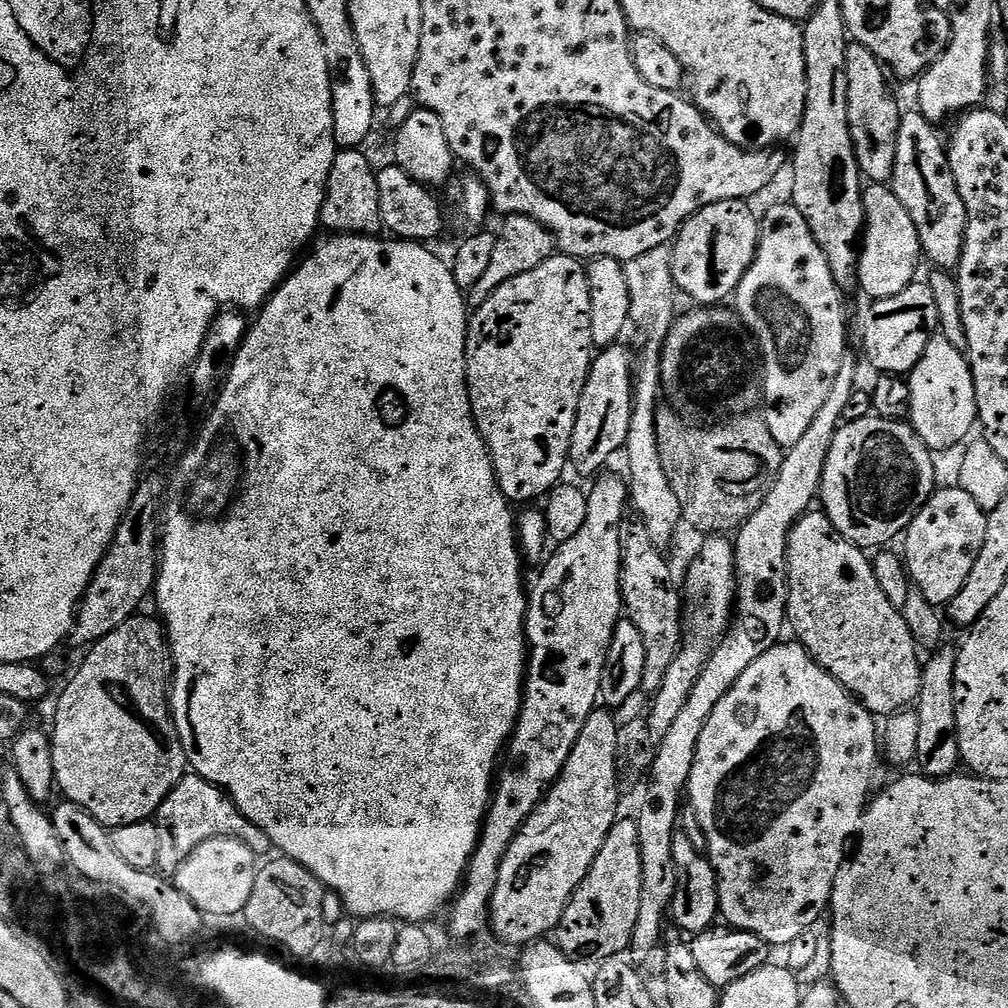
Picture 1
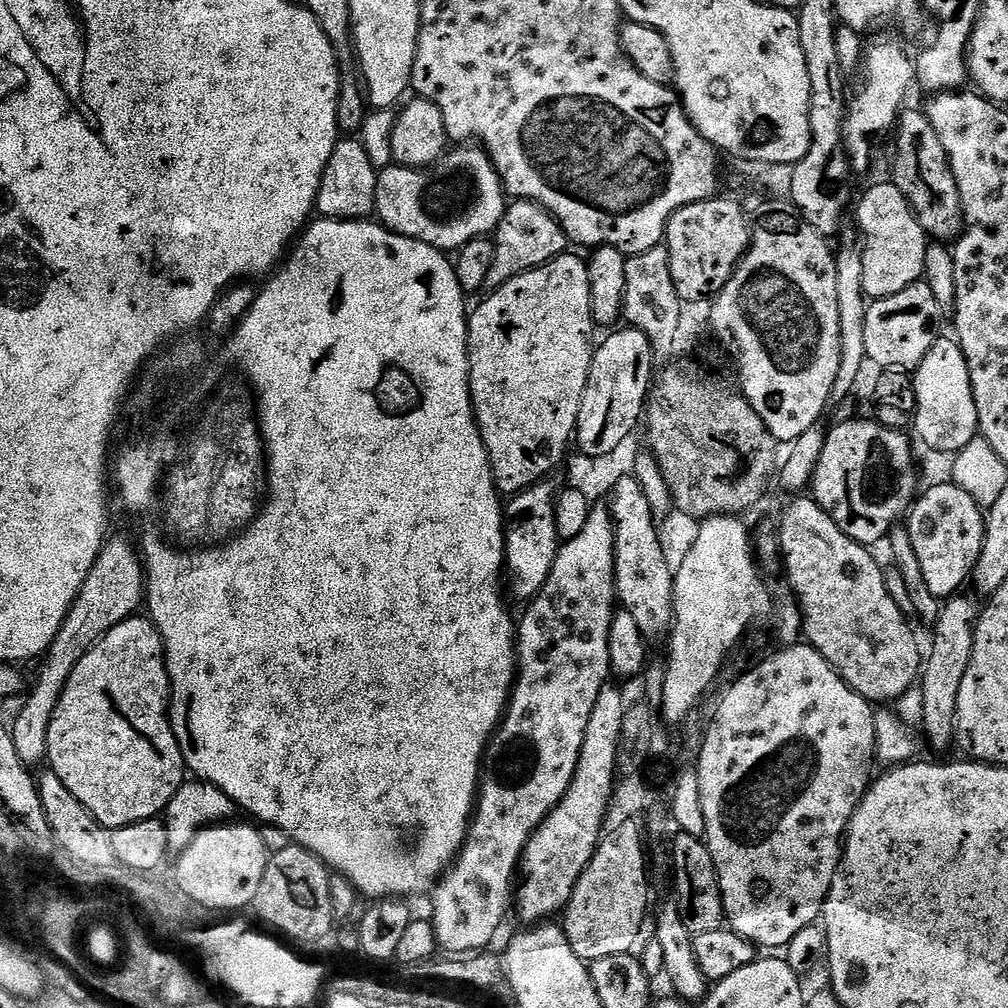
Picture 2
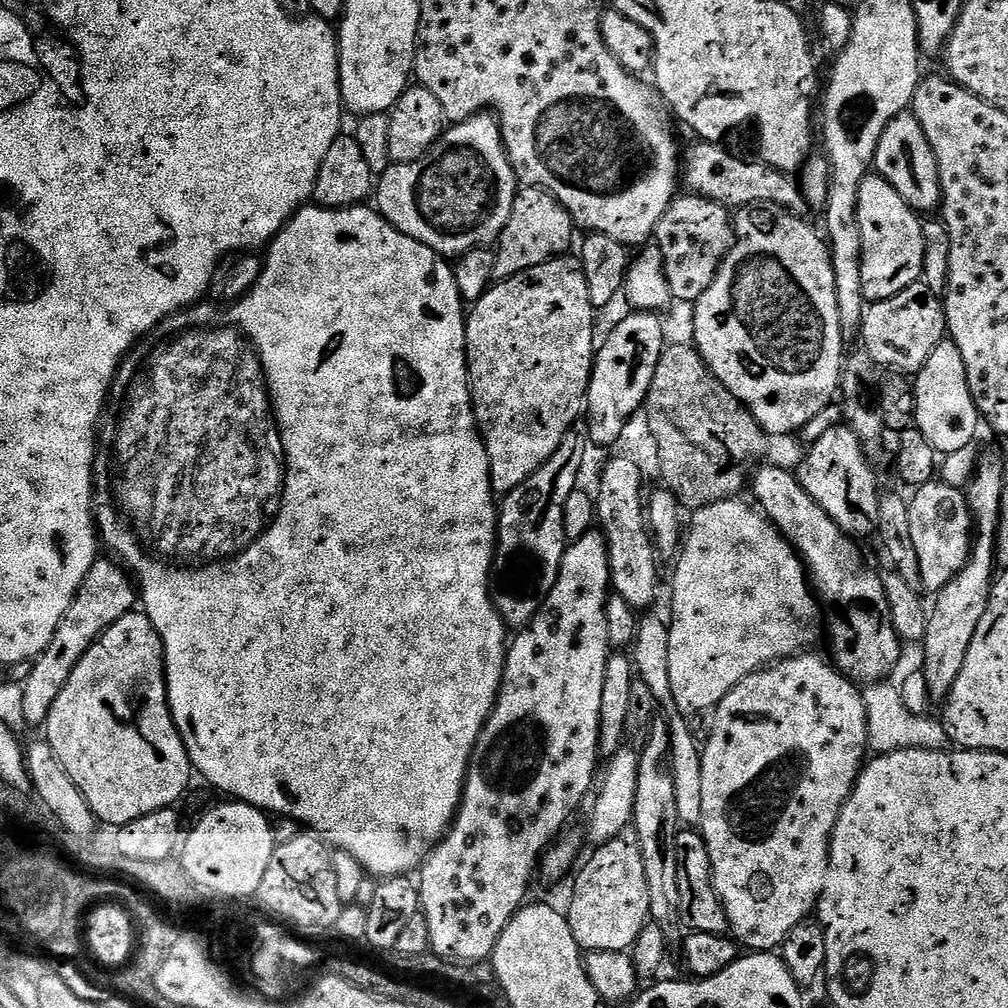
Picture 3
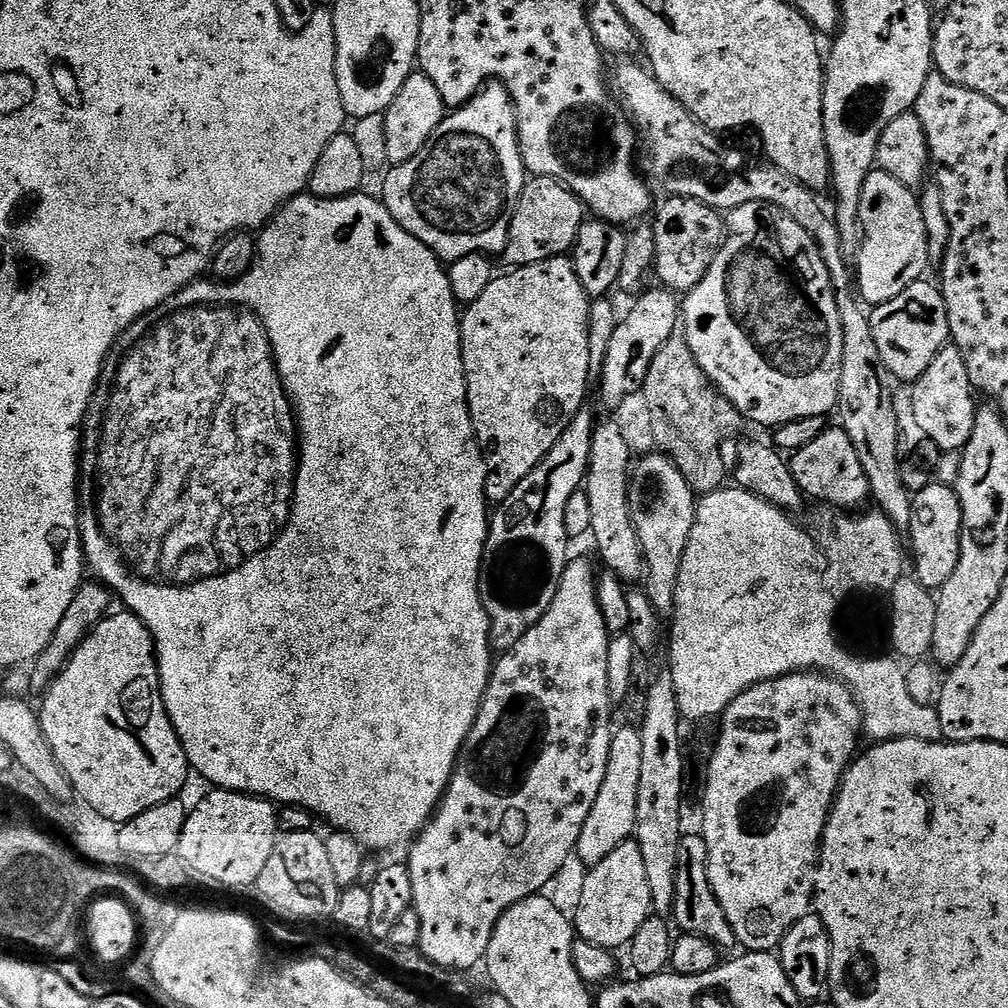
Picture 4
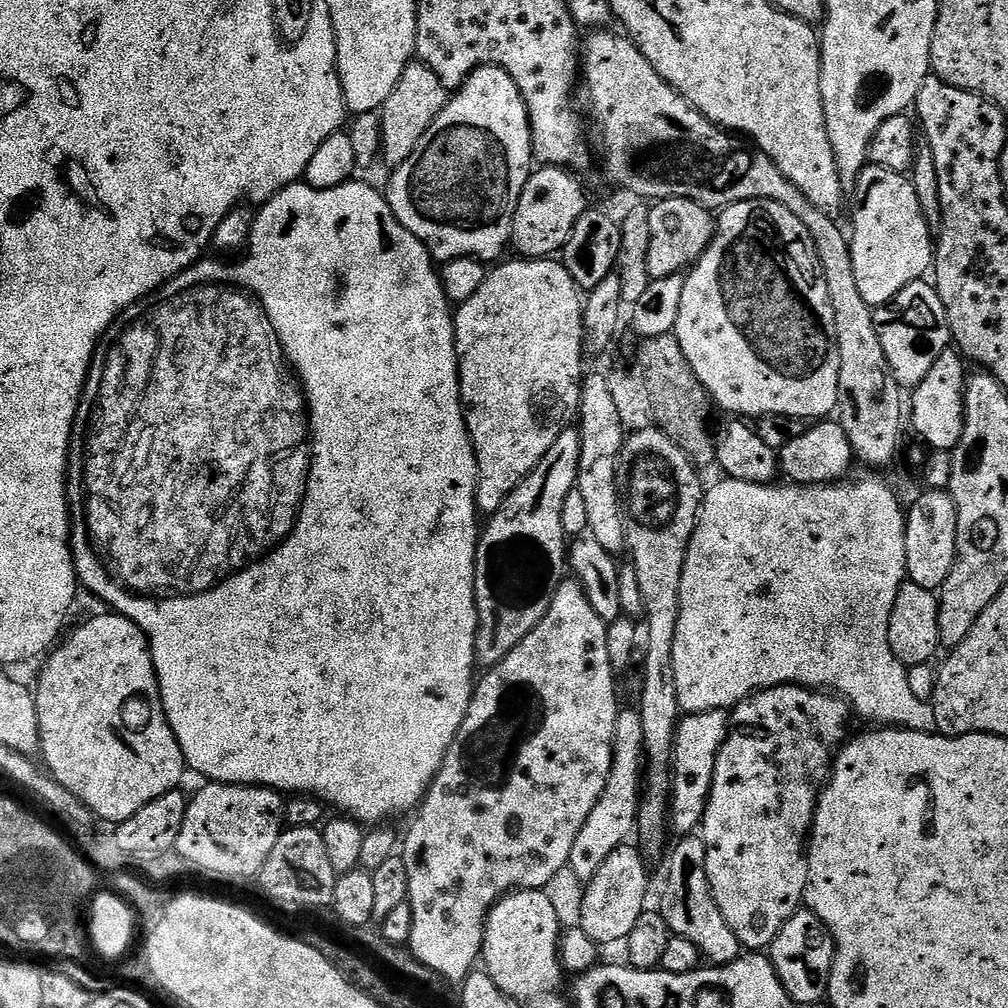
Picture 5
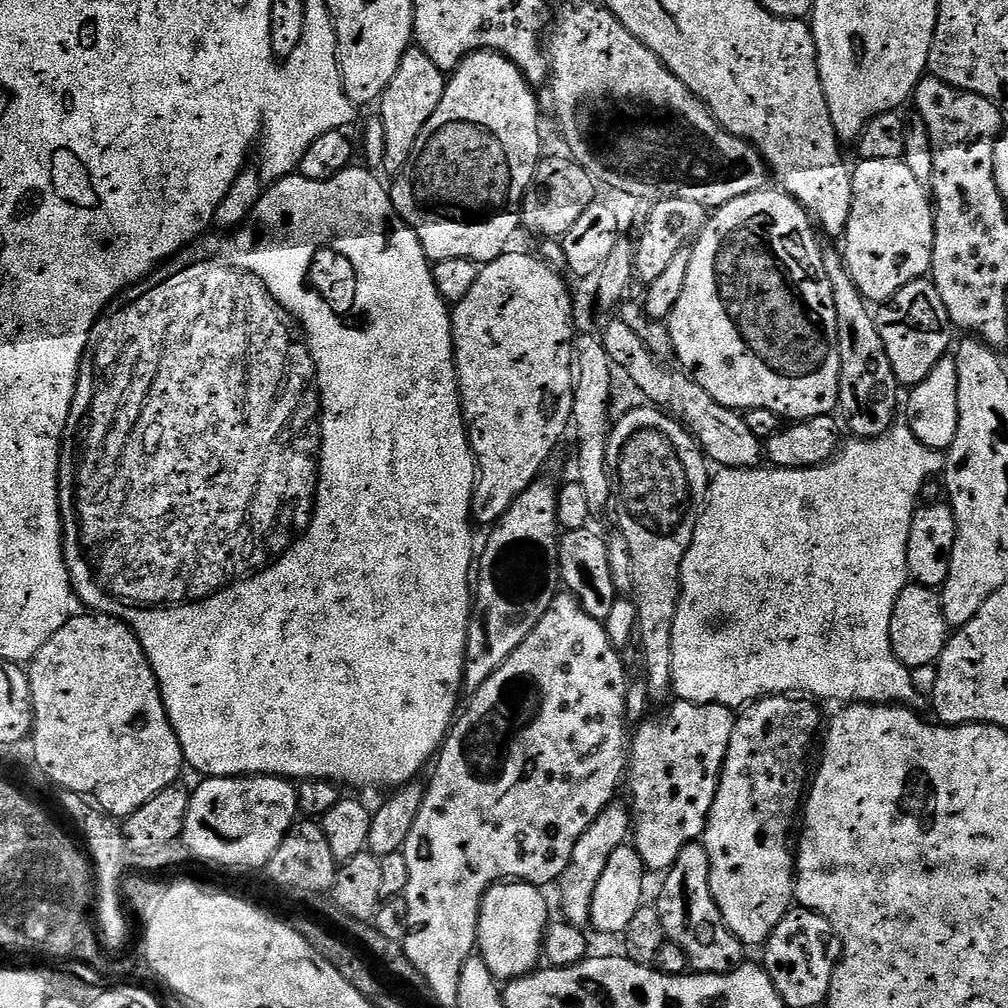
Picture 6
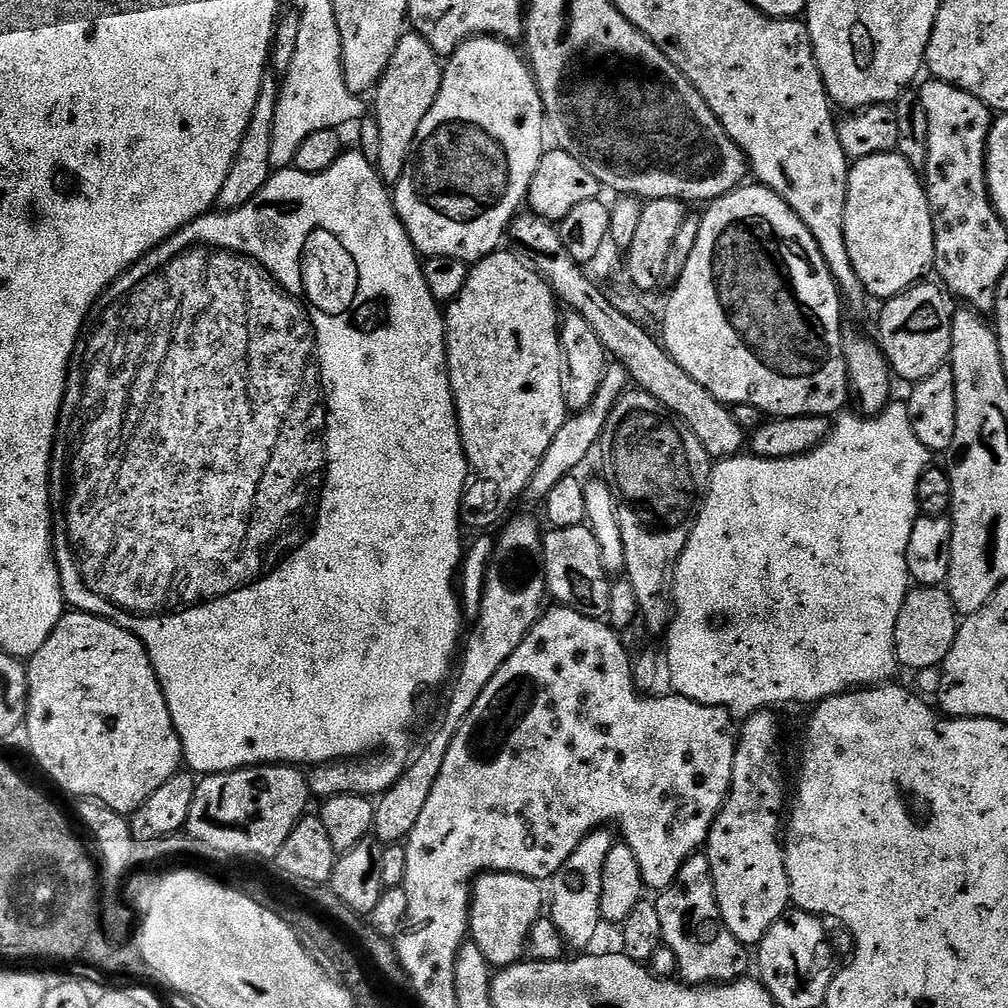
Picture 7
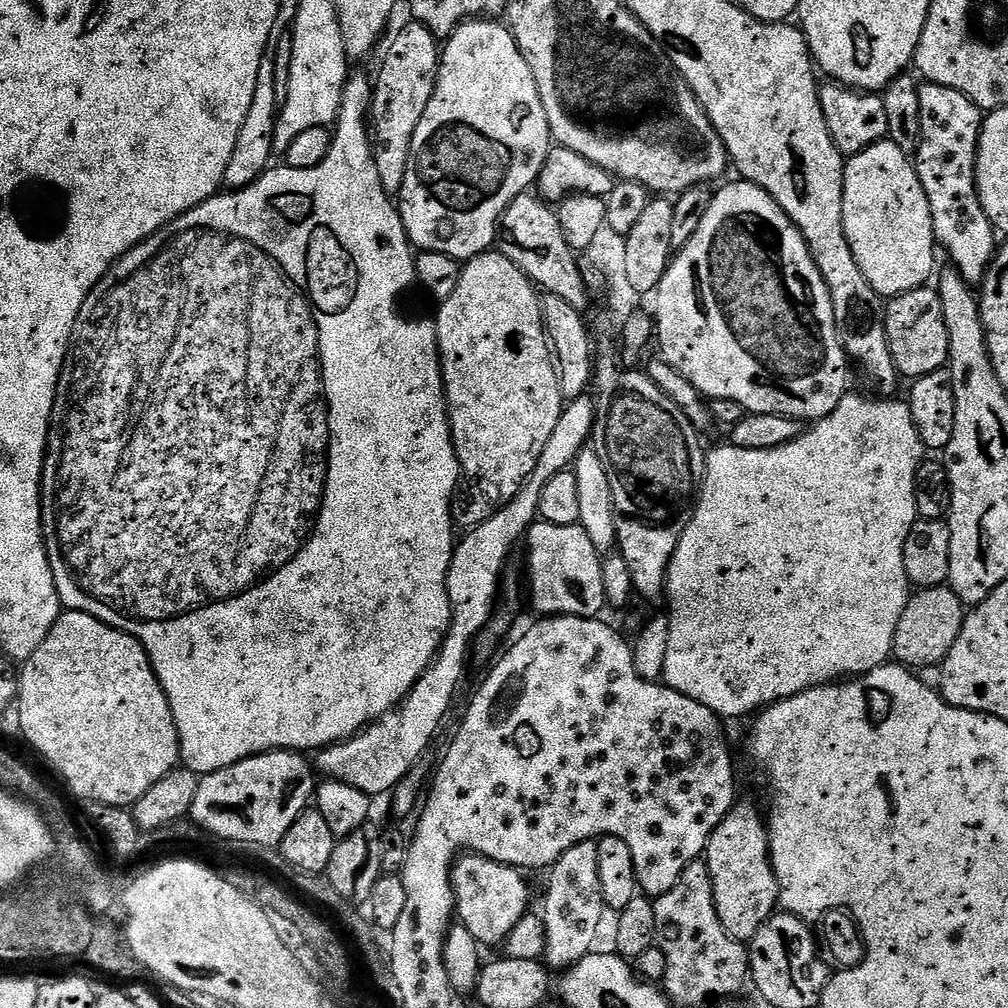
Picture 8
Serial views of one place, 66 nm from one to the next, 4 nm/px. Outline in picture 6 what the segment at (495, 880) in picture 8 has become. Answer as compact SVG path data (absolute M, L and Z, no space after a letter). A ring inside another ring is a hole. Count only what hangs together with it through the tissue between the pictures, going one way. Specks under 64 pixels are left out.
M493 884L482 898L476 942L478 954L490 966L497 981L507 982L533 971L541 963L544 932L550 923L548 900L535 884Z

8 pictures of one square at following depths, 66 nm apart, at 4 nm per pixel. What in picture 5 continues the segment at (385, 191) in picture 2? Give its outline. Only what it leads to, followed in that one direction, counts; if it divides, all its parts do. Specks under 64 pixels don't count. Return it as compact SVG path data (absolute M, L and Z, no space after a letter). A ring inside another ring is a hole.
M485 64L474 69L466 83L455 89L442 114L422 134L418 150L391 173L386 195L394 218L426 245L433 261L475 256L477 260L496 262L505 255L504 247L509 247L518 198L533 171L532 127L526 102L506 70Z

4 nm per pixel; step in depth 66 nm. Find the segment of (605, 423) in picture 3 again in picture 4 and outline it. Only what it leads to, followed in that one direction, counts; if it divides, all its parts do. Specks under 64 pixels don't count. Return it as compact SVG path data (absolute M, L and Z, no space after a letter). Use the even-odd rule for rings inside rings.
M656 286L653 292L645 291L636 300L634 310L628 315L626 322L617 324L614 330L614 338L610 338L610 350L606 350L606 362L602 374L598 378L600 392L604 395L606 403L617 406L632 392L643 389L644 379L650 370L650 362L654 362L654 354L662 347L669 338L674 335L678 328L678 296L675 292L669 292L663 286Z

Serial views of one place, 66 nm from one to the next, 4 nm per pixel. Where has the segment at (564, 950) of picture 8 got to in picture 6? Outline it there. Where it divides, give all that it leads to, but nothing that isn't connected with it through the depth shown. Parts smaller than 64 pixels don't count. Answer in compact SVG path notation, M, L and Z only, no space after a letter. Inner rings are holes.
M613 802L608 808L590 822L586 834L578 838L574 846L574 854L570 854L570 862L566 862L566 870L562 870L558 881L560 888L560 908L563 919L583 929L590 921L590 902L594 902L594 886L602 879L606 870L606 862L610 862L610 854L618 850L622 845L629 843L630 833L634 828L634 817L627 803Z

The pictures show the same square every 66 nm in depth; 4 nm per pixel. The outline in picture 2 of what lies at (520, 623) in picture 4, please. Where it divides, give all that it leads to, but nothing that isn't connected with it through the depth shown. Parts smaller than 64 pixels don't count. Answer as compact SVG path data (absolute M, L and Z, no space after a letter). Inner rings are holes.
M553 479L533 484L526 491L515 493L505 509L505 569L506 588L516 600L531 602L546 586L554 558L559 552L557 534L556 497L560 490Z

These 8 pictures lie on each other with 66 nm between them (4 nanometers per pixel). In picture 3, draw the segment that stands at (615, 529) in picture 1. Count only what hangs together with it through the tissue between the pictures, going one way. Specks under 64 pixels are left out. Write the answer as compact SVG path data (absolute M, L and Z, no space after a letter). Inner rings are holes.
M590 531L582 538L571 541L565 547L561 568L558 570L558 582L554 582L554 590L550 590L550 594L546 598L546 602L542 602L538 614L534 614L532 621L525 628L519 629L511 641L508 655L504 658L504 677L500 683L500 693L496 695L496 705L493 706L490 718L484 724L482 734L474 746L472 757L468 763L468 773L464 779L464 792L460 795L460 808L452 819L452 825L448 827L448 835L440 841L436 851L431 852L418 869L419 911L426 918L426 926L430 930L430 952L433 957L445 962L459 962L464 966L479 964L491 957L502 930L506 930L506 926L520 911L525 901L529 899L529 897L527 898L528 887L532 884L532 875L534 877L537 875L538 865L544 853L567 829L564 827L567 826L568 819L579 810L580 803L584 799L586 799L585 801L589 799L590 793L597 783L598 765L602 760L600 754L602 678L606 678L606 662L610 655L604 611L608 605L611 587L608 543L604 540L603 532Z

